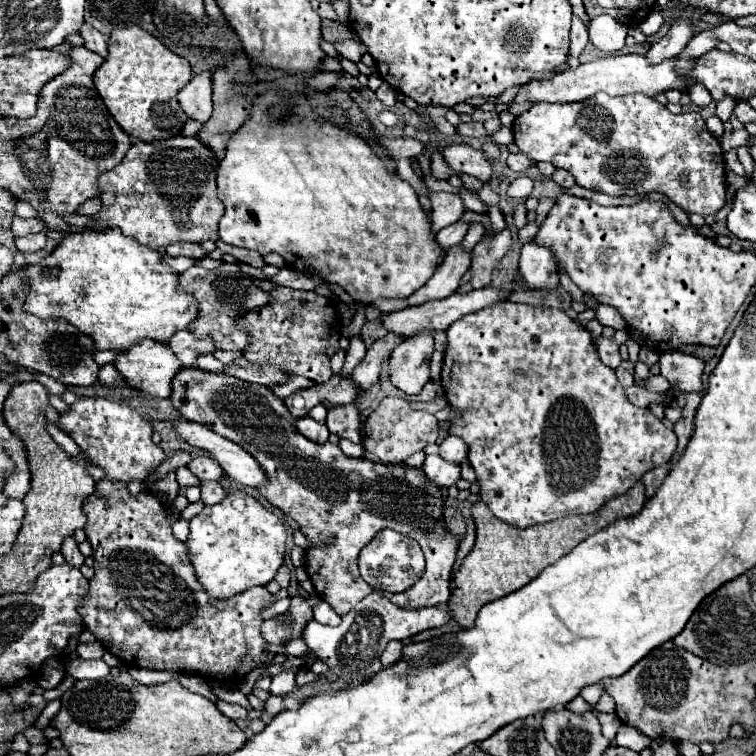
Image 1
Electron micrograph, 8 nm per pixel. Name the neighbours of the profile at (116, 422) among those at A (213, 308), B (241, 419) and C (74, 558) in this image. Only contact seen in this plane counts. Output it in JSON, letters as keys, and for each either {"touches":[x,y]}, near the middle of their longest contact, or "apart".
{"A":"apart","B":"apart","C":"apart"}

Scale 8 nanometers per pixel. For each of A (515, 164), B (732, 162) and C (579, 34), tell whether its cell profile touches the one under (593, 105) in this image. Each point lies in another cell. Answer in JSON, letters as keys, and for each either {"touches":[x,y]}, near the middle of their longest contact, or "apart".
{"A":{"touches":[528,156]},"B":{"touches":[724,161]},"C":"apart"}

